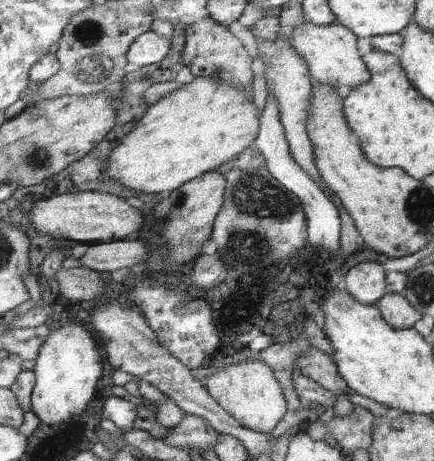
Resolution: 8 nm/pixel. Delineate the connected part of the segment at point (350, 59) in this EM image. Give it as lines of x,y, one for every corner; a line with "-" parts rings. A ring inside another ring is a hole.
306,20
295,27
289,35
292,46
298,50
298,54
304,56
310,66
313,85
326,83
326,85
338,87
341,95
348,97
351,91
354,91
354,87
360,87
372,79
372,73
363,55
360,55
358,37
349,27
340,23
318,25

